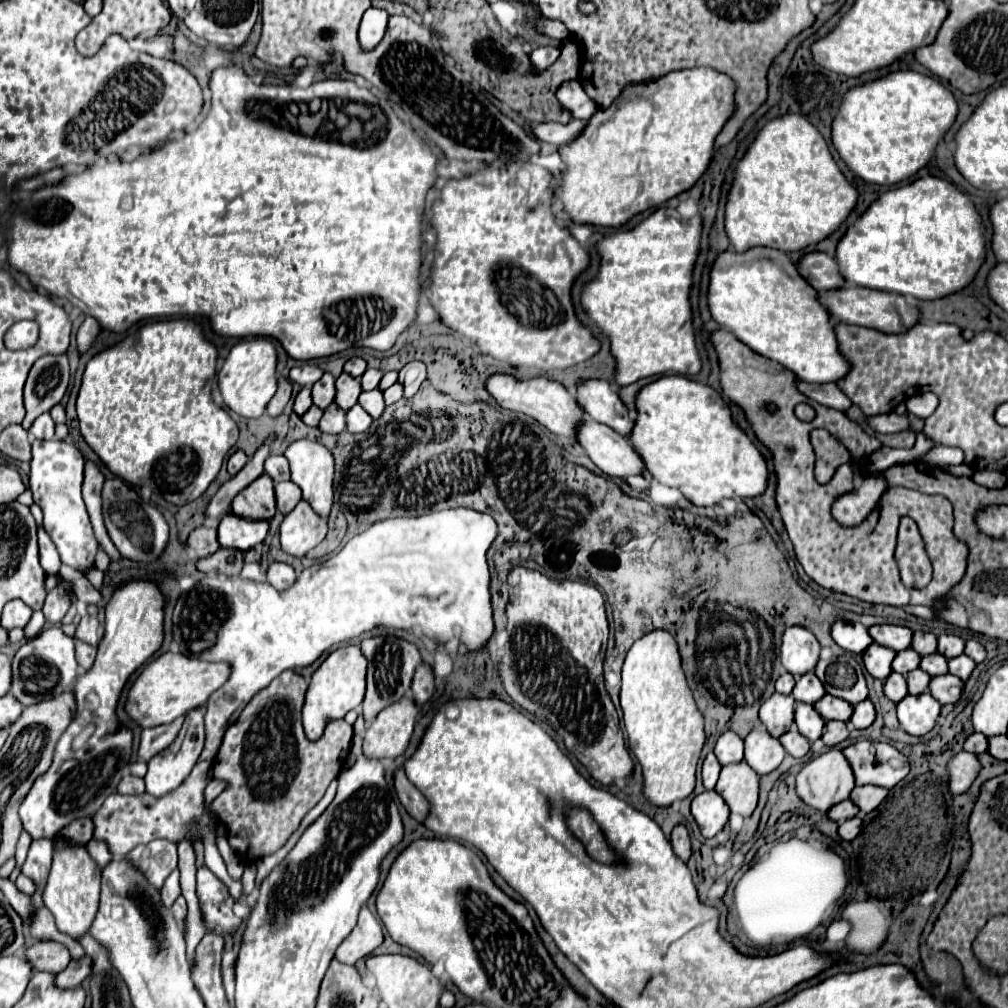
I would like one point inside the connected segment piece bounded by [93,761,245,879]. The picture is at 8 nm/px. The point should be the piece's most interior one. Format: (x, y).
(124, 821)

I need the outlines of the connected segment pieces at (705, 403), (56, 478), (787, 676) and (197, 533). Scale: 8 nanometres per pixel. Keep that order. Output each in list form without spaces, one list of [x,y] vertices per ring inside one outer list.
[[[663,375],[645,385],[635,397],[637,417],[629,433],[629,441],[643,461],[645,473],[661,485],[681,491],[693,505],[711,507],[719,499],[729,497],[755,497],[763,493],[767,483],[767,467],[755,441],[749,439],[731,419],[727,401],[707,385],[691,381],[683,375]]]
[[[33,441],[31,443],[31,475],[29,487],[33,491],[33,501],[43,511],[43,525],[47,535],[57,547],[61,563],[85,573],[95,565],[97,541],[93,537],[91,521],[81,497],[85,459],[69,441]]]
[[[783,673],[777,681],[775,681],[775,691],[783,693],[783,695],[791,695],[791,689],[795,685],[795,677],[791,673]]]
[[[197,527],[191,535],[187,545],[197,553],[197,557],[209,557],[219,549],[219,541],[217,541],[217,529],[209,529],[209,527]]]

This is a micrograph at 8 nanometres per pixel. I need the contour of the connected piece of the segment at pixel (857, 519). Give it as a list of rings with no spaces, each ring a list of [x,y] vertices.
[[[879,477],[863,479],[859,487],[843,493],[831,505],[831,515],[843,527],[855,527],[867,519],[867,515],[879,503],[879,497],[885,491],[885,481]]]

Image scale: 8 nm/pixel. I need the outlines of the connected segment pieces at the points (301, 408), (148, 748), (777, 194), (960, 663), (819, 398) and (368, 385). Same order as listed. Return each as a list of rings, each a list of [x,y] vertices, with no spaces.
[[[303,387],[293,401],[293,413],[301,417],[309,407],[311,407],[311,387]]]
[[[179,717],[179,719],[175,719],[173,723],[167,723],[167,725],[159,725],[159,727],[145,729],[141,733],[137,757],[143,759],[143,761],[149,761],[151,757],[155,757],[163,749],[167,749],[175,741],[181,725],[183,725],[183,717]]]
[[[781,115],[769,121],[739,159],[725,203],[725,233],[733,249],[765,245],[779,251],[803,251],[807,245],[833,233],[857,203],[855,187],[843,177],[819,131],[799,115]]]
[[[957,655],[957,657],[953,657],[953,659],[947,661],[949,673],[951,673],[951,675],[957,675],[957,677],[961,677],[961,679],[967,679],[969,673],[973,671],[973,667],[975,667],[975,661],[969,659],[967,655]]]
[[[797,381],[797,389],[799,393],[807,395],[809,399],[839,409],[839,411],[847,411],[851,407],[851,401],[839,391],[839,387],[835,387],[835,383],[823,383],[823,385],[811,385],[805,381]]]
[[[367,369],[367,371],[361,375],[361,389],[363,389],[363,391],[375,389],[375,387],[379,385],[381,377],[383,377],[383,371],[379,371],[379,369]]]

